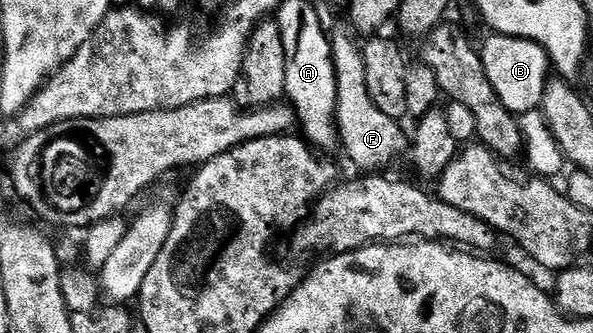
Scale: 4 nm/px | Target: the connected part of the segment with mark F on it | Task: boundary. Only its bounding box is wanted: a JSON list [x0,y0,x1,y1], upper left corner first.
[331,28,410,172]

